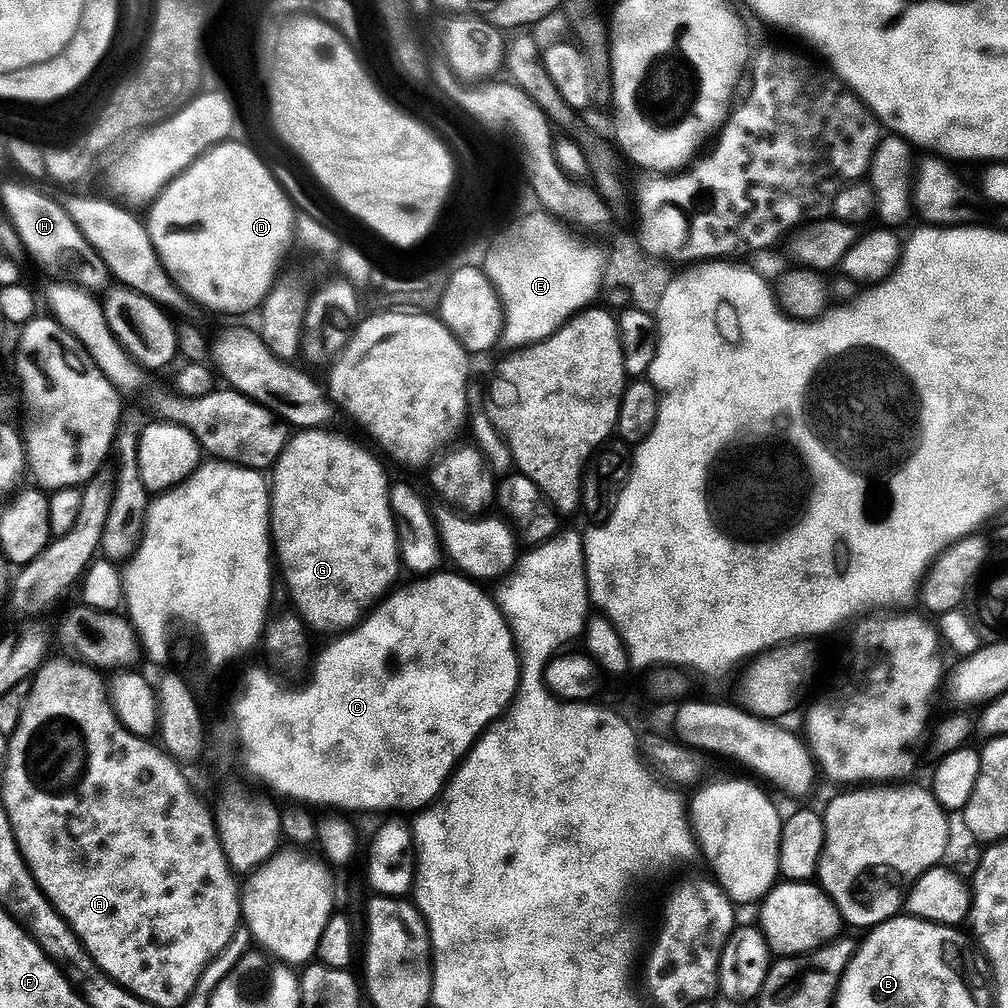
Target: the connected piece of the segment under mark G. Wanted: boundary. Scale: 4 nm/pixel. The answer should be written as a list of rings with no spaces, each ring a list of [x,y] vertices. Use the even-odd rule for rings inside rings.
[[[309,428],[300,430],[289,439],[288,445],[280,460],[274,466],[270,476],[270,491],[272,494],[272,539],[274,552],[278,557],[278,564],[284,567],[284,580],[288,583],[288,592],[292,595],[291,603],[294,605],[304,623],[313,633],[332,632],[331,634],[343,634],[351,632],[363,623],[364,619],[382,600],[385,599],[397,587],[400,572],[402,573],[402,561],[400,559],[400,539],[396,533],[396,519],[392,513],[392,484],[388,480],[388,472],[384,464],[368,448],[363,448],[356,440],[348,436],[339,436],[333,430],[323,428]]]

